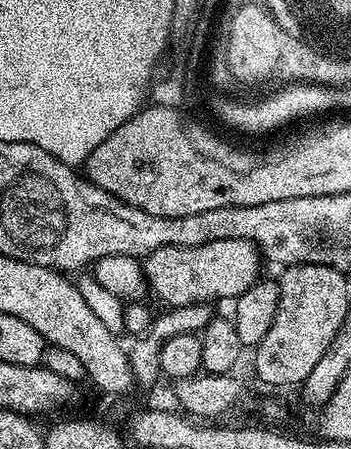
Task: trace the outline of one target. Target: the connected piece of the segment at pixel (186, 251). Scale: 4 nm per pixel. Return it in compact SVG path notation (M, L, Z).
M245 238L214 240L210 244L197 246L163 246L143 259L144 274L148 278L148 288L153 295L161 298L165 307L190 305L194 302L207 302L214 298L239 298L246 288L253 286L261 277L260 262L262 255L255 242Z

